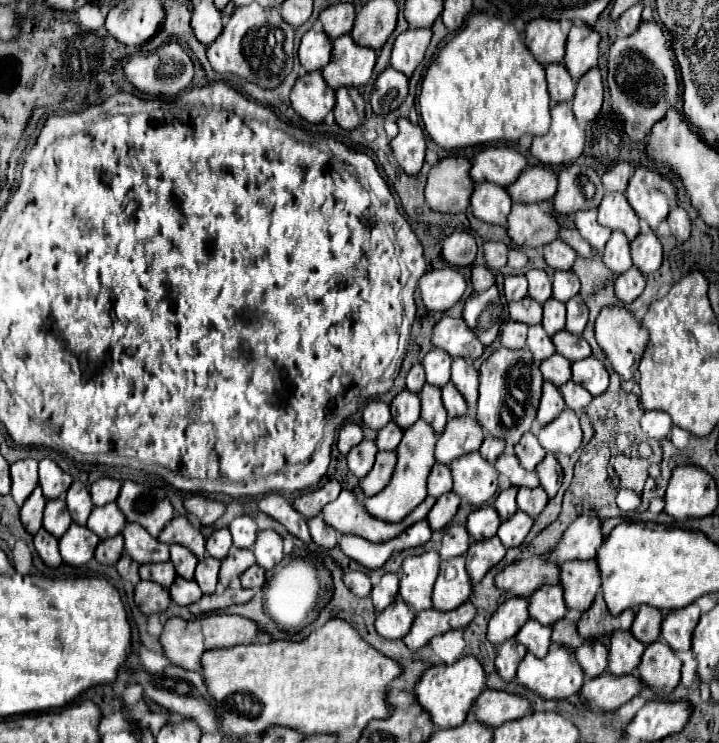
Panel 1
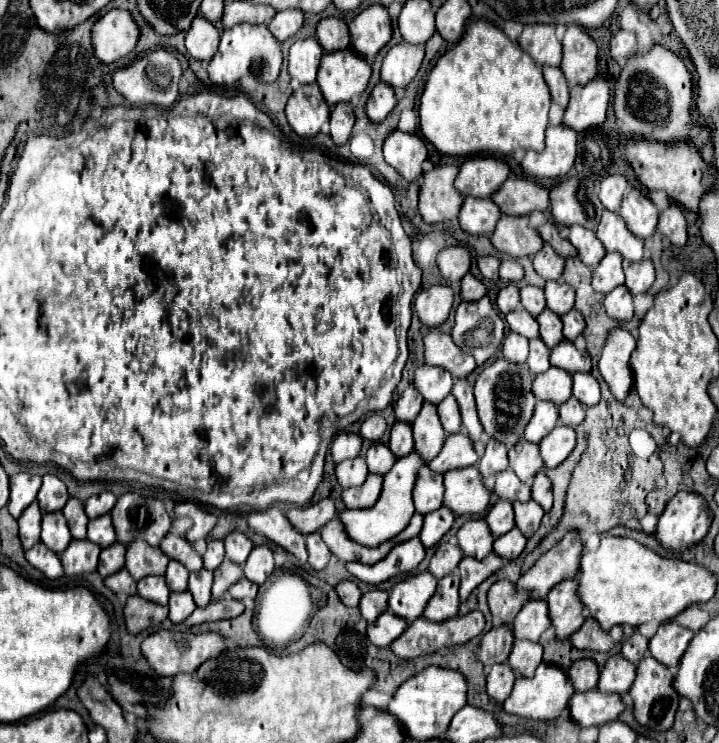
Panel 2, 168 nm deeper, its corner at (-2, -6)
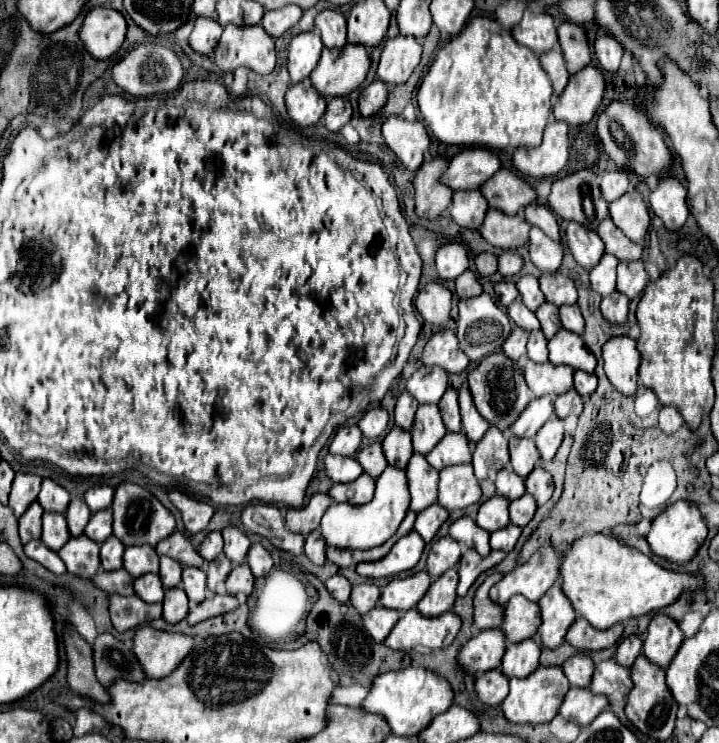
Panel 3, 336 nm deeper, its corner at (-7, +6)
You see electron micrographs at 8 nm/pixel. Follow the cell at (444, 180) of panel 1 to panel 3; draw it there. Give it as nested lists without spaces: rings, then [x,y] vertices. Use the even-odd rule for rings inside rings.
[[[433,158],[423,162],[413,180],[415,186],[415,212],[419,218],[435,220],[443,210],[449,208],[453,200],[453,190],[441,182],[445,168],[449,166],[447,158]]]

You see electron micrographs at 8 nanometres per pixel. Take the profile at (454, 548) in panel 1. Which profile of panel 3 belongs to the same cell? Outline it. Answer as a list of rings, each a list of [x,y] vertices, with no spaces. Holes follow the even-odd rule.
[[[443,536],[439,538],[431,550],[429,550],[429,558],[427,558],[427,572],[437,578],[441,576],[445,570],[453,568],[461,558],[461,548],[459,548],[459,542],[449,538],[449,536]]]

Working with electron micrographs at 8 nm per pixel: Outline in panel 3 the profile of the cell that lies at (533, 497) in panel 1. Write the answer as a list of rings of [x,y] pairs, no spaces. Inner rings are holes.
[[[523,494],[521,498],[513,500],[513,502],[511,502],[511,506],[509,506],[511,522],[523,528],[523,526],[527,526],[527,522],[535,516],[535,510],[537,510],[537,502],[533,500],[533,496]]]

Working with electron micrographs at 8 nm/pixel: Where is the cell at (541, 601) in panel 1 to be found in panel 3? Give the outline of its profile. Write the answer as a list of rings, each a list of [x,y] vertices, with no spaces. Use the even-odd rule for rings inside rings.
[[[517,594],[507,602],[507,616],[503,624],[503,632],[507,634],[509,642],[521,642],[525,638],[535,636],[537,628],[541,626],[541,612],[539,604],[527,600],[525,596]]]

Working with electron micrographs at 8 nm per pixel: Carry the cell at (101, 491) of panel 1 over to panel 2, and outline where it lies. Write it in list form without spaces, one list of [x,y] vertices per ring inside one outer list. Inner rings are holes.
[[[102,492],[84,502],[84,512],[88,518],[98,518],[102,514],[108,514],[114,504],[116,504],[116,496],[112,492]]]

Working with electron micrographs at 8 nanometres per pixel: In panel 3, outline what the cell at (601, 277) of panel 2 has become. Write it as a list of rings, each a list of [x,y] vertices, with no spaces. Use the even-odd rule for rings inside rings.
[[[603,254],[603,258],[599,260],[599,264],[591,270],[591,288],[601,294],[607,296],[609,292],[615,290],[615,278],[617,278],[617,264],[619,260],[611,254]]]

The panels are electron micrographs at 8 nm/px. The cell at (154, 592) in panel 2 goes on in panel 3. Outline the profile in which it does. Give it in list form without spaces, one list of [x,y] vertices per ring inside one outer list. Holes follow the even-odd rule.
[[[143,574],[135,578],[133,588],[135,588],[135,594],[141,596],[141,600],[145,602],[163,602],[165,588],[159,574]]]

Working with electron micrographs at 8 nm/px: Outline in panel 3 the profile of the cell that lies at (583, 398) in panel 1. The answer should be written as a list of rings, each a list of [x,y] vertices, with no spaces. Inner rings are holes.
[[[569,390],[555,398],[555,414],[559,418],[567,418],[569,414],[581,414],[583,412],[583,398],[577,390]]]

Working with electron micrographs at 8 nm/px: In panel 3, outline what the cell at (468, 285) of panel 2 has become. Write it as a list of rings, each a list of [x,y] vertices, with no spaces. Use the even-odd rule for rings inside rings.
[[[465,270],[465,272],[455,280],[455,292],[459,294],[459,298],[467,300],[467,298],[473,298],[473,296],[479,296],[479,294],[483,292],[483,288],[481,288],[479,278],[475,276],[475,272]]]

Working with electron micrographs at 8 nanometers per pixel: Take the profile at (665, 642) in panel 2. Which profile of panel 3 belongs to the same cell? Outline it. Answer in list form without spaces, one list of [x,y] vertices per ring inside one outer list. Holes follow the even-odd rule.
[[[655,614],[643,640],[643,654],[661,668],[667,668],[677,654],[683,638],[683,630],[673,618]]]

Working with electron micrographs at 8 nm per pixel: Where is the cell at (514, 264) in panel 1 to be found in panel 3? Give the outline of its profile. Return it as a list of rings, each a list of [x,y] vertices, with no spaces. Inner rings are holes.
[[[505,250],[499,254],[499,274],[503,278],[517,278],[521,268],[523,268],[523,258],[517,252]]]

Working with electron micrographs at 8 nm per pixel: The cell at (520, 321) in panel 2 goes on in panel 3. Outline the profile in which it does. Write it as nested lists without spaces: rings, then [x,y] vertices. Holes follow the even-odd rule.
[[[515,300],[515,302],[507,308],[507,314],[509,314],[509,318],[511,318],[517,326],[521,326],[521,328],[525,328],[525,330],[529,330],[529,332],[541,328],[535,312],[531,312],[521,300]]]

